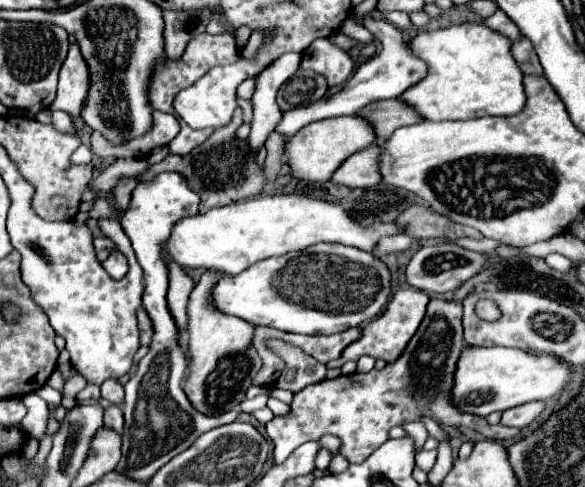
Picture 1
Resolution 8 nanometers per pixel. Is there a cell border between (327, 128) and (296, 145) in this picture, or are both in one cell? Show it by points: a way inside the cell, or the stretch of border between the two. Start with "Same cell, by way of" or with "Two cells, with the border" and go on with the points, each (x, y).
Same cell, by way of (309, 139)

